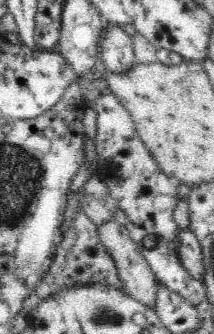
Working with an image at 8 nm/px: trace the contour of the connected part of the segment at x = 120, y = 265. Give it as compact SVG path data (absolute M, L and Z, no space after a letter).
M113 217L98 226L98 229L103 245L114 259L126 292L133 299L154 309L159 284L150 263L139 251L127 227Z

